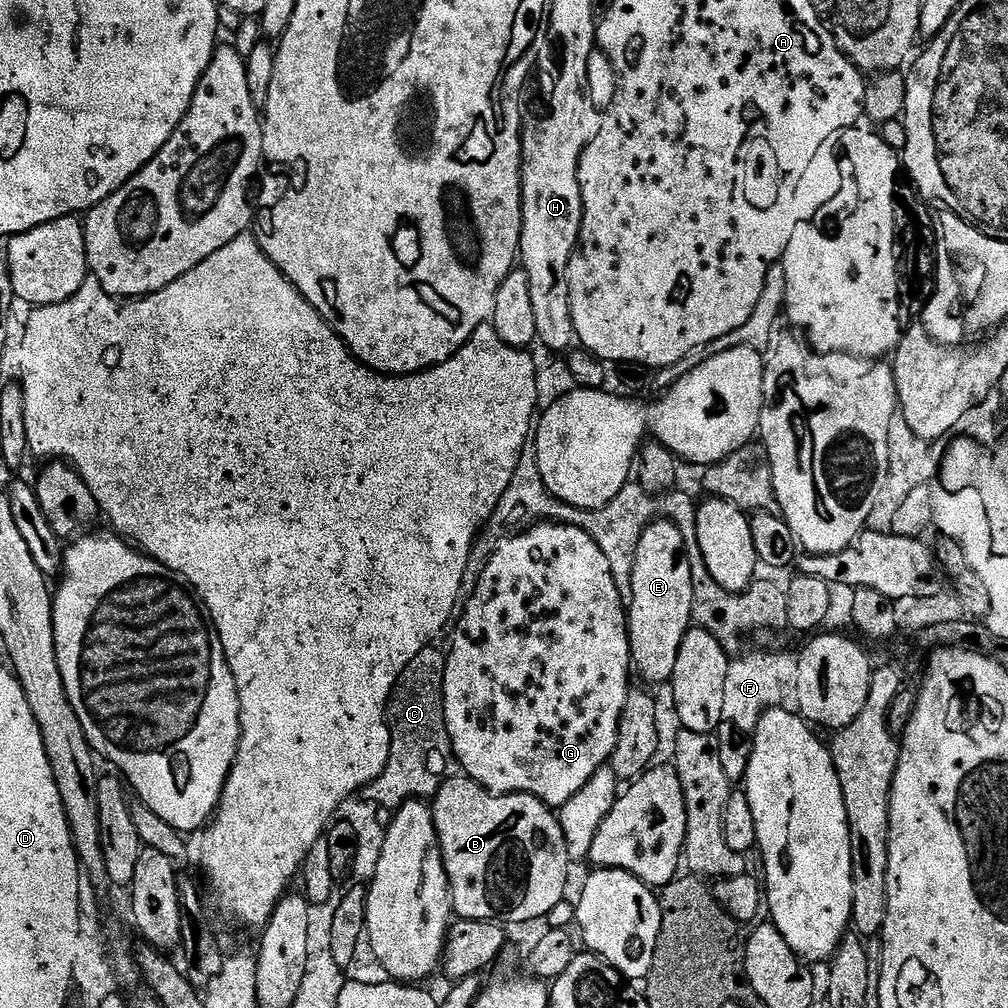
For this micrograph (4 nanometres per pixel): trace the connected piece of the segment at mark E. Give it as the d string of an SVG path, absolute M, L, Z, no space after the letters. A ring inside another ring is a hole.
M657 518L646 526L638 542L632 585L634 598L627 605L626 611L628 641L635 675L640 675L645 680L645 685L652 684L648 686L667 684L675 674L683 638L694 624L694 586L688 551L684 549L684 539L678 526L671 520Z

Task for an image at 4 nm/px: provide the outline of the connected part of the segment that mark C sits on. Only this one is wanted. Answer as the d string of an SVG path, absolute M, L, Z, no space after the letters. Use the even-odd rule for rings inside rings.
M436 646L423 648L414 658L408 660L406 670L397 676L396 685L388 696L388 729L392 735L390 742L390 758L386 762L384 772L370 786L370 796L381 809L395 810L413 798L432 798L440 789L440 785L448 779L457 767L456 754L452 750L452 739L444 717L444 675L446 674L446 656Z

